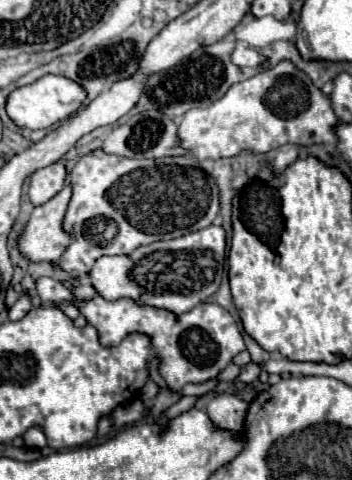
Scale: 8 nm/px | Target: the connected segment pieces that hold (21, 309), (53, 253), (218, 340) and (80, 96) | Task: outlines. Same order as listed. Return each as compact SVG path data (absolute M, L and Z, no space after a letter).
M27 296L19 298L11 308L9 308L9 320L21 320L27 312L31 310L31 300Z
M65 186L49 202L35 206L25 230L17 236L19 252L29 262L59 260L69 246L69 234L63 230L63 216L71 200L71 188Z
M39 278L35 282L35 288L43 302L77 302L87 322L99 330L103 346L111 346L111 340L123 340L131 332L147 332L151 336L155 354L163 356L161 374L171 392L181 392L187 382L207 382L215 378L233 360L235 354L245 350L241 332L233 316L217 304L199 304L197 308L181 312L181 316L177 316L175 312L165 312L163 308L149 308L147 304L137 304L129 298L111 302L103 300L101 296L95 296L89 302L79 302L75 300L69 288L65 288L59 280L53 278Z
M47 74L47 76L39 78L37 82L11 92L11 96L7 100L7 114L21 128L29 128L29 130L49 128L49 126L59 124L59 122L67 120L69 116L73 116L83 106L85 98L87 98L85 88L81 88L81 84L77 84L75 80L69 80L65 76Z

